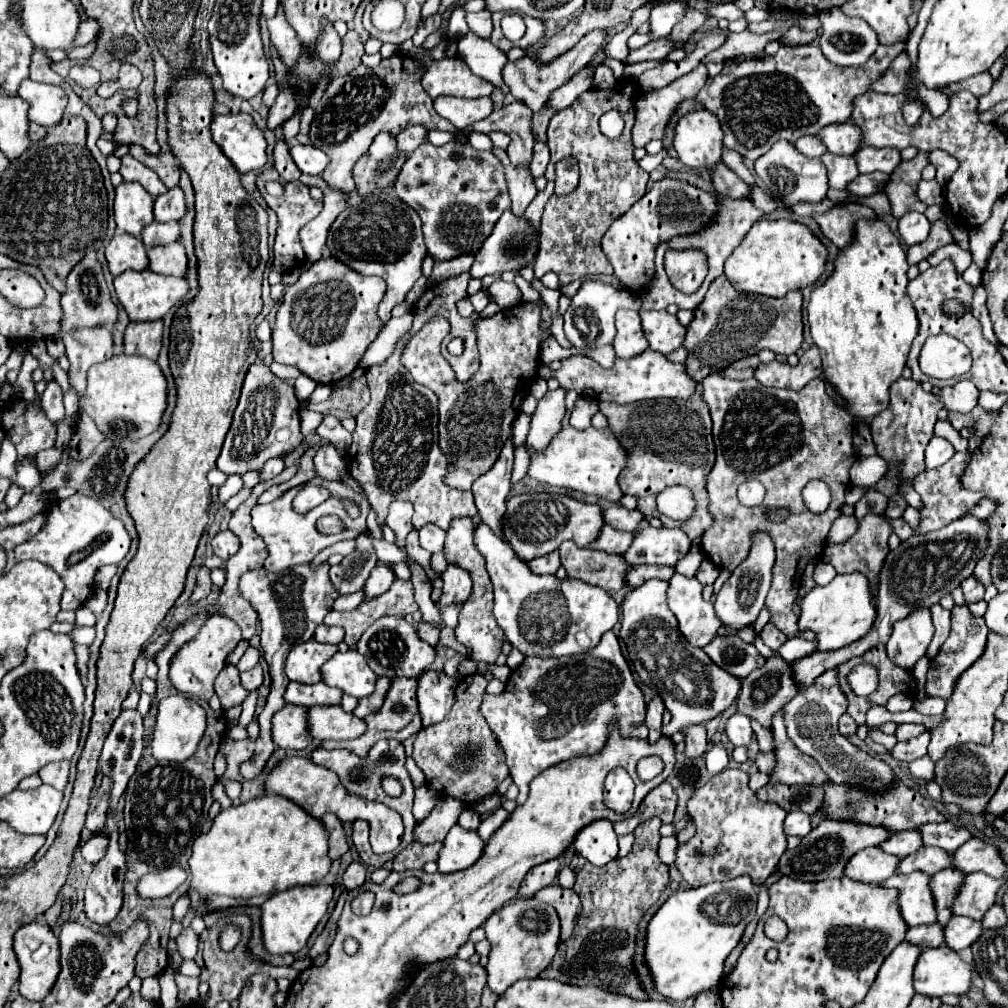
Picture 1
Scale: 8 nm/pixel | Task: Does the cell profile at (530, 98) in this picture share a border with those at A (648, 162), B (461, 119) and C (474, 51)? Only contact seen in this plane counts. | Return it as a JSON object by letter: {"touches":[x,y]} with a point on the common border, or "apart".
{"A":"apart","B":"apart","C":{"touches":[503,79]}}

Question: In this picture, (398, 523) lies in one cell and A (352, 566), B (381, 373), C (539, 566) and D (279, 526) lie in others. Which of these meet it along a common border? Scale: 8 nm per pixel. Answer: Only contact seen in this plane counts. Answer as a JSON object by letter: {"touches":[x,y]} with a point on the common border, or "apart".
{"A":"apart","B":{"touches":[402,500]},"C":"apart","D":"apart"}

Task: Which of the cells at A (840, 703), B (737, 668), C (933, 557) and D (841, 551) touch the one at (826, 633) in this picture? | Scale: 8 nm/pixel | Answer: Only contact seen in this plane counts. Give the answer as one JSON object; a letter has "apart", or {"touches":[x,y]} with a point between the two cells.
{"A":"apart","B":"apart","C":{"touches":[860,637]},"D":{"touches":[864,576]}}

